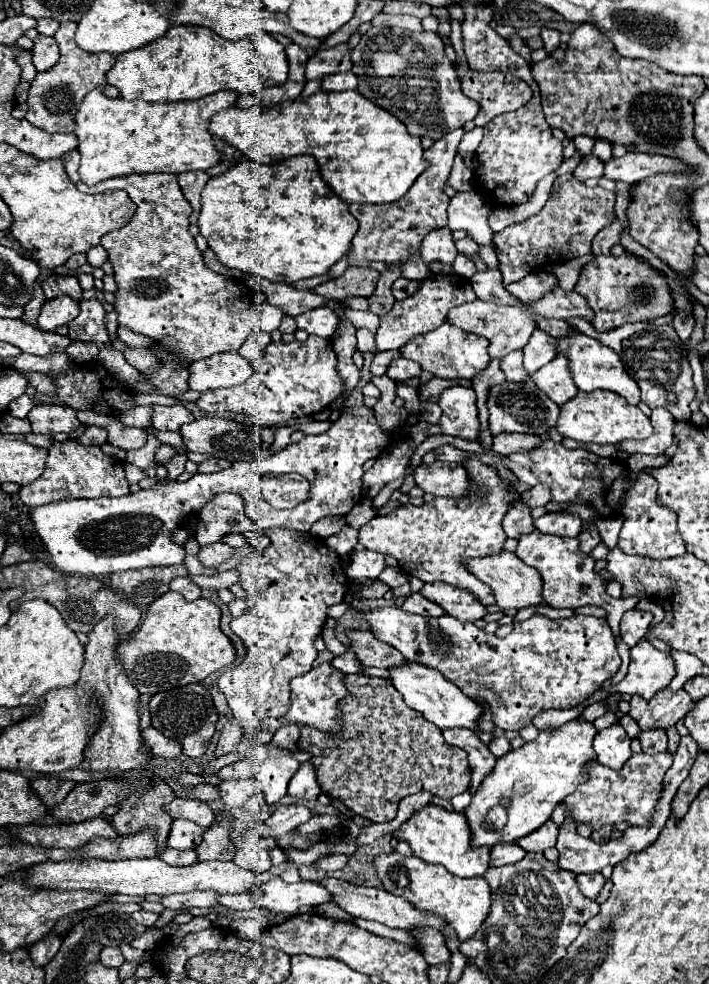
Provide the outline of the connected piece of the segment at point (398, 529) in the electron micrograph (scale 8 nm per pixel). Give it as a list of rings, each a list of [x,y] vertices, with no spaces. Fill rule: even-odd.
[[[463,461],[463,465],[471,477],[467,499],[457,501],[447,497],[435,497],[431,503],[423,503],[421,507],[415,507],[411,503],[401,505],[397,511],[389,515],[377,515],[369,523],[365,523],[359,531],[359,543],[365,549],[393,555],[407,575],[417,577],[423,583],[443,581],[447,585],[459,587],[463,591],[473,593],[487,607],[495,603],[493,591],[485,583],[477,581],[461,565],[461,561],[493,555],[503,549],[507,535],[501,527],[501,519],[511,505],[511,489],[499,479],[493,467],[469,465],[469,461]],[[475,485],[487,487],[487,493],[483,497],[475,495]]]

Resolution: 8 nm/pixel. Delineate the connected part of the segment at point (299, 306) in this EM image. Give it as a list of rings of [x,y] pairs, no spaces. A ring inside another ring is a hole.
[[[257,279],[259,289],[265,293],[267,301],[271,305],[277,305],[285,311],[285,315],[289,317],[297,317],[299,313],[323,307],[327,299],[323,299],[321,295],[315,295],[313,291],[297,291],[293,287],[289,287],[287,283],[271,283],[267,279]]]

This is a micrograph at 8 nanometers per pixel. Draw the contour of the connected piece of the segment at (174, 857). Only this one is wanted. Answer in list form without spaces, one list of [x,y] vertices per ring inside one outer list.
[[[165,847],[159,857],[169,863],[169,865],[175,865],[175,867],[183,867],[183,865],[193,865],[197,861],[197,853],[195,851],[177,851],[177,849],[169,849]]]

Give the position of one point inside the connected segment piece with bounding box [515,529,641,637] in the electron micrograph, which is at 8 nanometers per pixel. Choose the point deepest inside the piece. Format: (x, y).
(568, 578)

